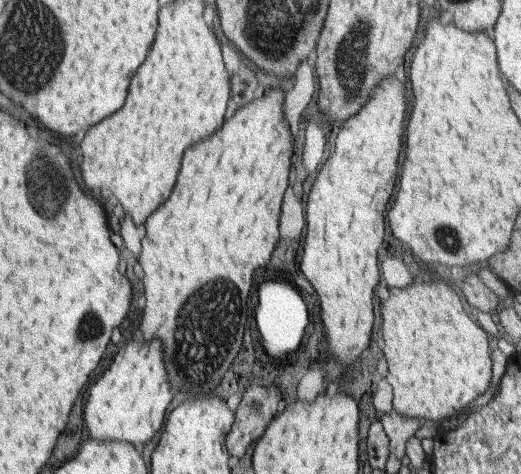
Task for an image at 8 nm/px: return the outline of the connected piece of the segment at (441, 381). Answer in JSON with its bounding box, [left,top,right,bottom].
[382,277,493,422]

